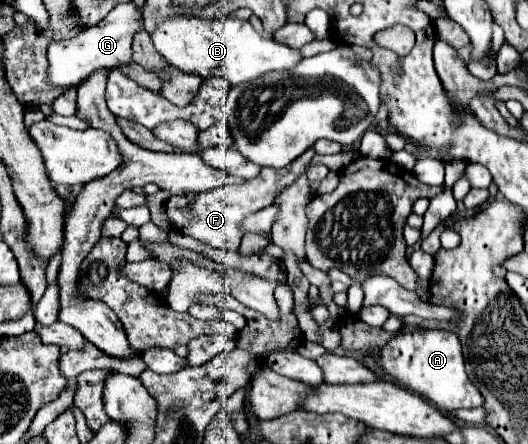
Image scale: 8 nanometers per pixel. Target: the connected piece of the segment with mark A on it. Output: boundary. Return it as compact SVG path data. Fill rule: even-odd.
M421 330L413 334L399 334L381 350L383 370L395 378L397 384L421 394L439 410L453 412L459 408L483 406L483 396L469 380L461 354L459 338L445 330Z

